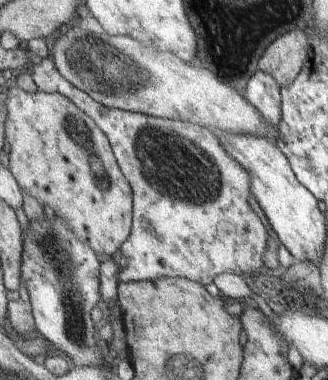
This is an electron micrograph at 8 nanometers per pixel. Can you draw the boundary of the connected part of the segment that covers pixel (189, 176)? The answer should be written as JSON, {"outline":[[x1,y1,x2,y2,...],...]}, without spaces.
{"outline":[[48,58,34,59,30,65,30,72,39,90,67,96,100,125,110,139,118,164,131,182,134,193,134,221,130,238,123,244,119,253,123,253,128,260,128,266,120,273,120,283,151,281,173,276,195,280,205,286,214,283,215,278,224,273,246,276,265,269,264,261,270,244,270,230,251,207,249,197,253,193,250,172,232,158,215,131,184,120,160,118,107,107,106,104,99,103,94,96,73,85,59,71,56,63]]}

